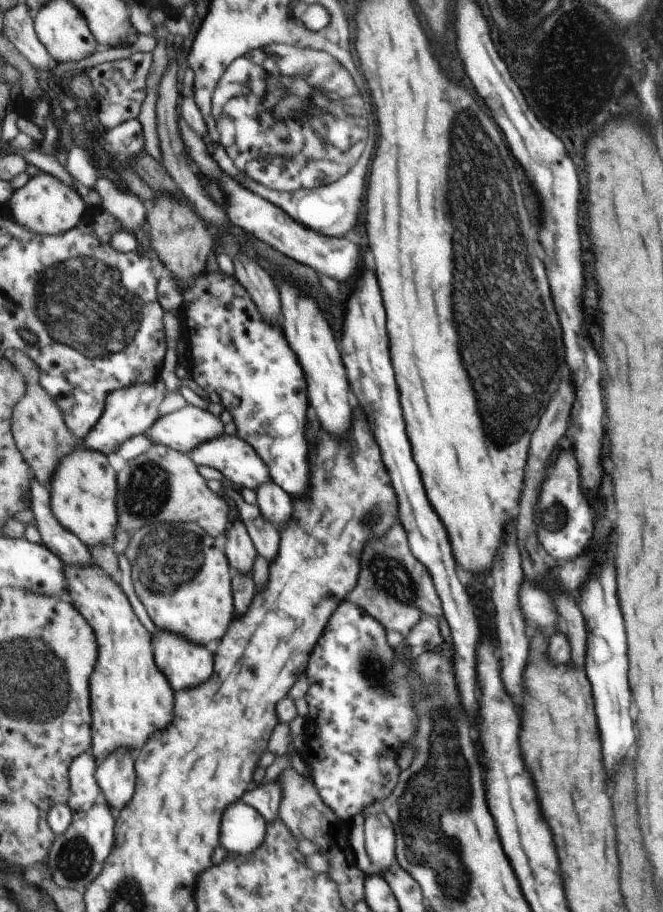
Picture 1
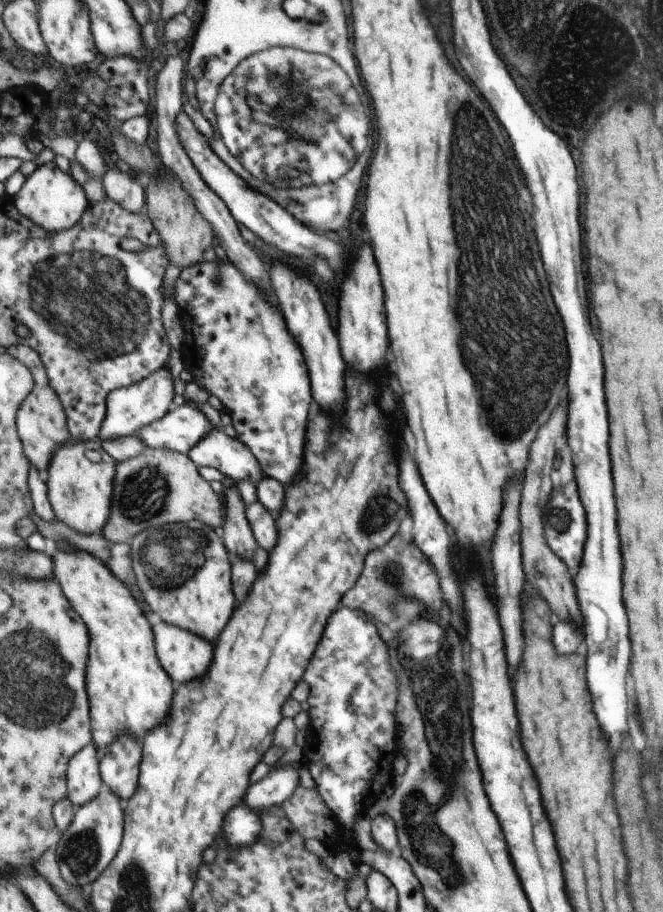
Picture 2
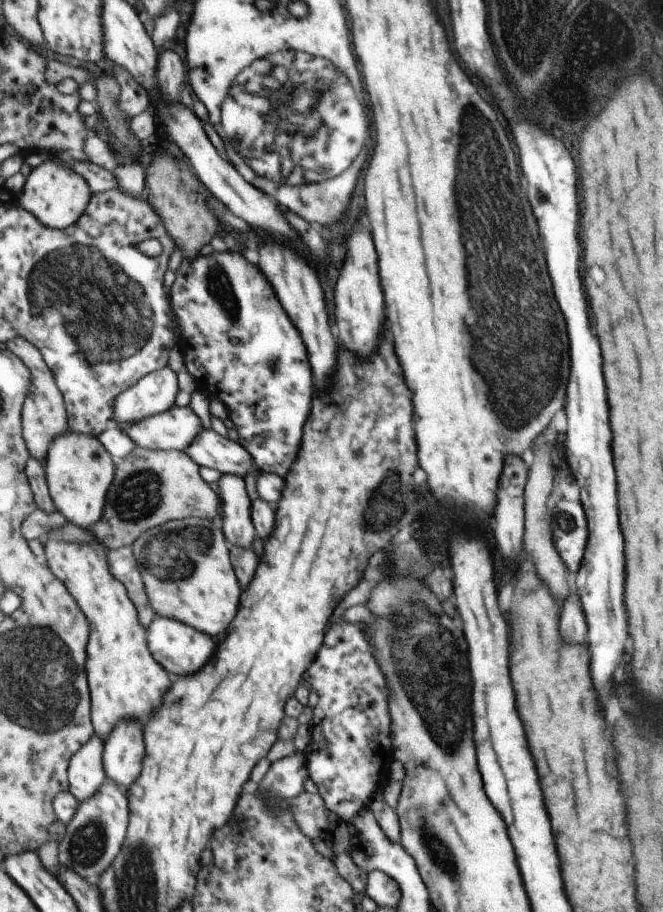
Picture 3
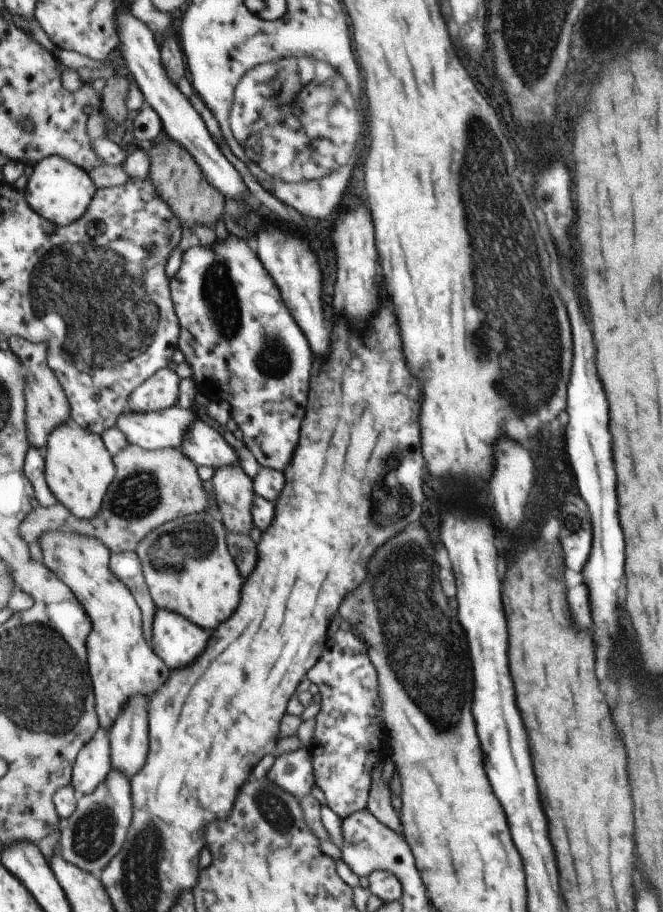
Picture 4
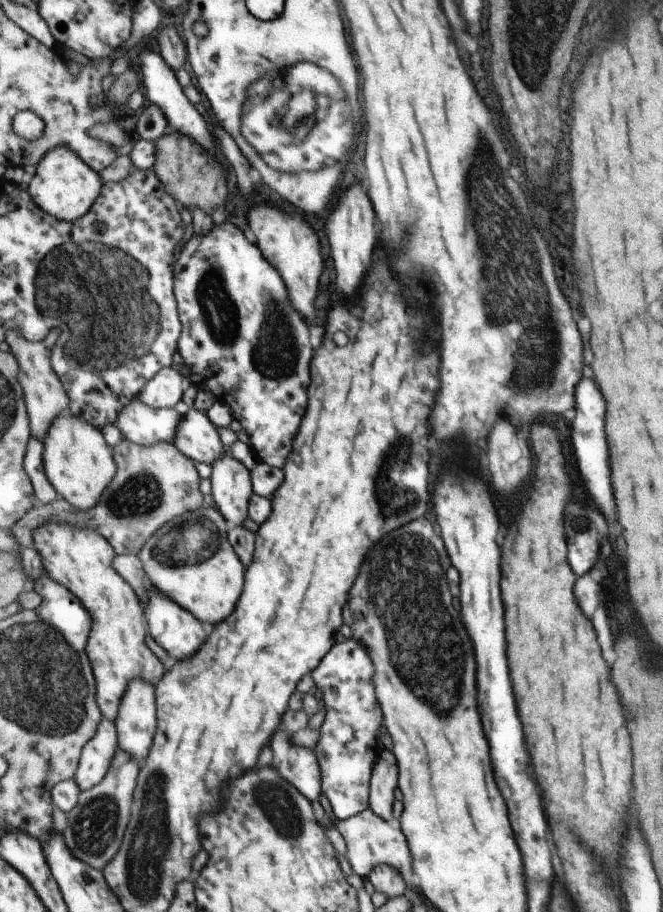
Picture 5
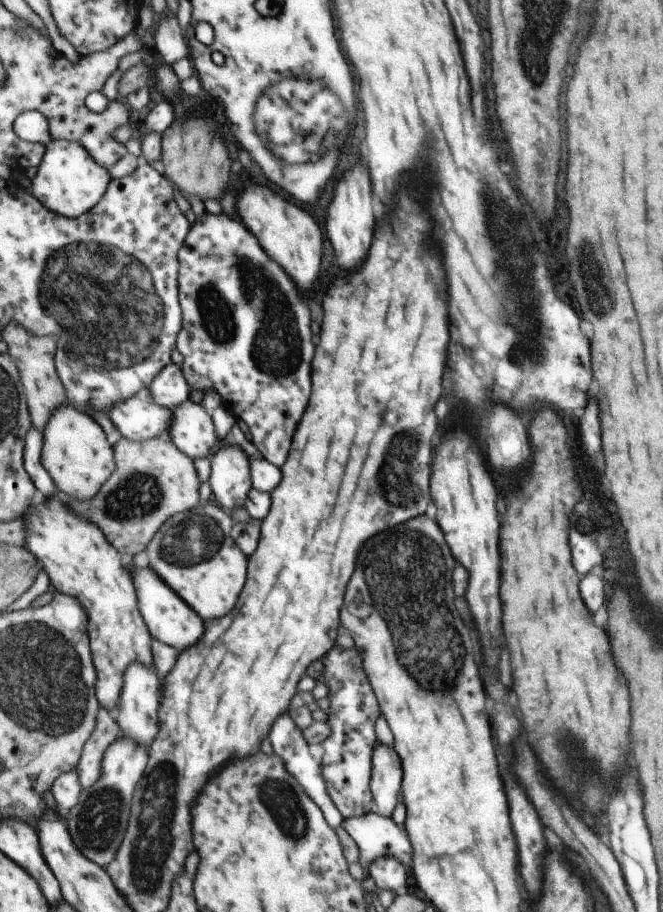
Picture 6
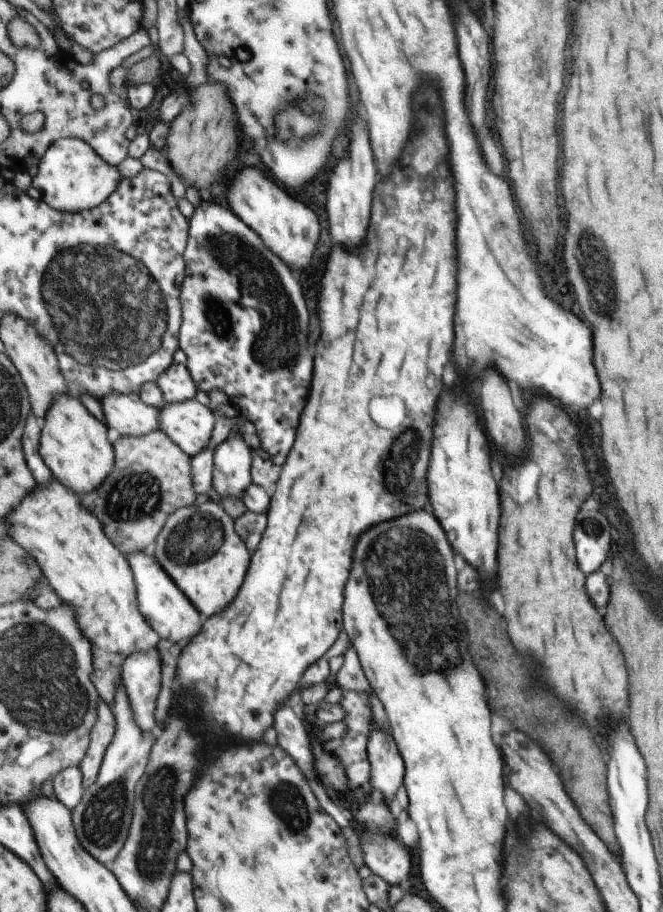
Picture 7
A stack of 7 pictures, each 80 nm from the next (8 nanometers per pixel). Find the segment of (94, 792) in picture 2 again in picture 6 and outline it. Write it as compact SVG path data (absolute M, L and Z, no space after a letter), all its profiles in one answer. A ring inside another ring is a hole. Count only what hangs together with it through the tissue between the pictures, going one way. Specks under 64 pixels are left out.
M101 708L96 729L88 744L85 745L78 773L83 788L91 788L100 780L103 774L104 756L107 750L119 737L125 736L120 723L116 721L115 713Z

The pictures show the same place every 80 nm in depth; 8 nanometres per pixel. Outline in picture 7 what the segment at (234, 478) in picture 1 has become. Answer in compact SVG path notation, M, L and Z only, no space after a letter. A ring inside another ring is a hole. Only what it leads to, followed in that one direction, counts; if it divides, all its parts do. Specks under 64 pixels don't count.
M199 399L182 403L165 403L160 410L160 428L163 429L187 454L195 456L208 447L216 428L217 416Z

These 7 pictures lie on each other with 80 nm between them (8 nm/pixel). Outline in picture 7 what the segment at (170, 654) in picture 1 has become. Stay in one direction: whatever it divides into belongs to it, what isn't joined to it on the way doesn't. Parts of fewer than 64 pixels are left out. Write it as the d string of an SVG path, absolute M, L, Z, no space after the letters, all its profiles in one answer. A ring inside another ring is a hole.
M141 551L127 556L138 586L141 612L162 638L173 644L181 642L187 636L195 636L203 628L199 609L191 602L185 591L177 586L177 583L171 578L171 575L165 570L155 554L150 551L148 553L150 555Z

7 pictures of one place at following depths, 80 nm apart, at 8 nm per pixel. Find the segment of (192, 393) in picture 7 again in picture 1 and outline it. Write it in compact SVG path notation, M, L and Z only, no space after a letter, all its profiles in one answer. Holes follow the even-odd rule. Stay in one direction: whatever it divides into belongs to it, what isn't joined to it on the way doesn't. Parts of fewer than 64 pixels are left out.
M161 377L147 384L133 385L113 391L108 397L104 416L81 443L90 449L104 452L106 455L117 452L125 441L139 435L145 435L145 430L149 430L156 424L161 418L159 417L159 406L167 398L167 394L167 386Z

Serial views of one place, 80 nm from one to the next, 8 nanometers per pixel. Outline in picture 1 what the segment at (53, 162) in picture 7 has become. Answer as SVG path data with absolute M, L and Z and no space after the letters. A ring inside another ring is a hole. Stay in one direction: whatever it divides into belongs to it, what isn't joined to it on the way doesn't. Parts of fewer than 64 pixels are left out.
M40 171L20 189L17 189L8 201L14 219L26 229L46 235L68 233L79 224L89 209L86 197L79 195L71 185L64 183L54 174Z

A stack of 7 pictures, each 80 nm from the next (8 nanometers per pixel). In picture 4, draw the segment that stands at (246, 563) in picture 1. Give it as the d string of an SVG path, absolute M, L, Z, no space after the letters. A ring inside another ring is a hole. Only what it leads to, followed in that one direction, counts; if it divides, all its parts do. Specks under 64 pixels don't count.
M235 463L216 469L211 482L213 499L221 509L226 528L248 534L255 525L252 515L256 495L254 480L247 476L241 464Z

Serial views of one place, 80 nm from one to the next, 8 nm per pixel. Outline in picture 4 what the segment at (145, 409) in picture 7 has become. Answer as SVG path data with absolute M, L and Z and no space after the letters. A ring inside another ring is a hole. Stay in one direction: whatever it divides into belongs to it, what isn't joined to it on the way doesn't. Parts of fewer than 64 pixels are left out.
M177 404L162 411L127 411L119 418L116 425L126 434L130 444L143 447L145 450L181 448L196 418L197 414Z

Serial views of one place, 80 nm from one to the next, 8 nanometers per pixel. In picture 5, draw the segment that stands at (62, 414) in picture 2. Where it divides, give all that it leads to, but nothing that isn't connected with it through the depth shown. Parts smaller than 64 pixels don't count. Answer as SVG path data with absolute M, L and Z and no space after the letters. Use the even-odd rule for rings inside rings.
M10 330L6 334L6 342L10 350L16 355L17 362L20 363L19 379L24 386L24 393L28 406L29 420L32 427L32 436L44 440L49 432L52 422L61 413L67 413L71 405L71 399L64 386L63 379L56 373L52 365L53 351L55 350L61 334L59 330L52 330L45 339L40 341L30 341L21 334L21 331Z

